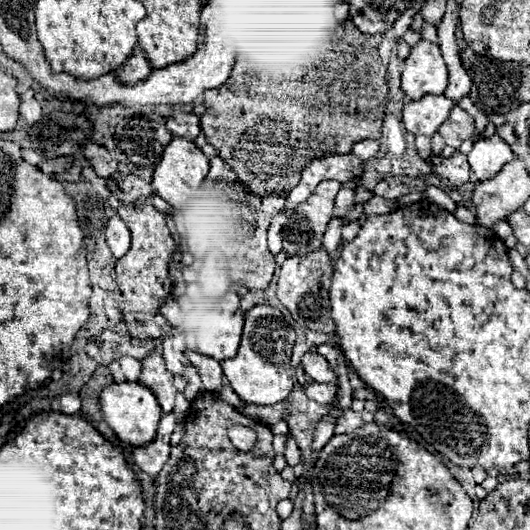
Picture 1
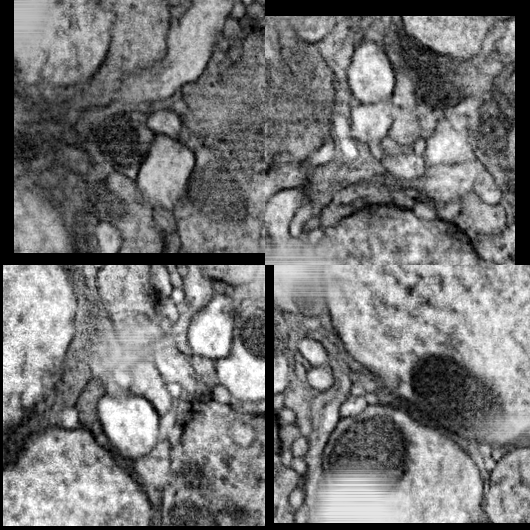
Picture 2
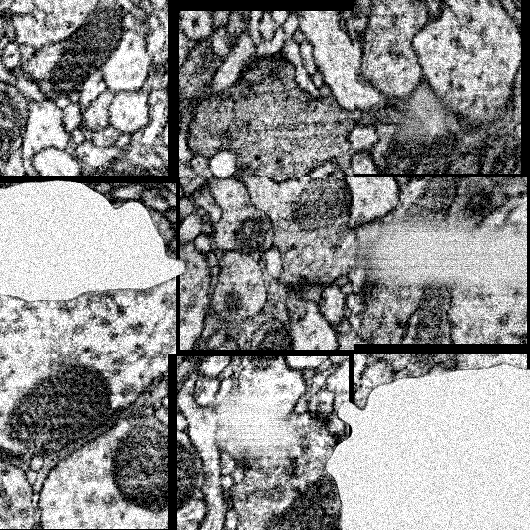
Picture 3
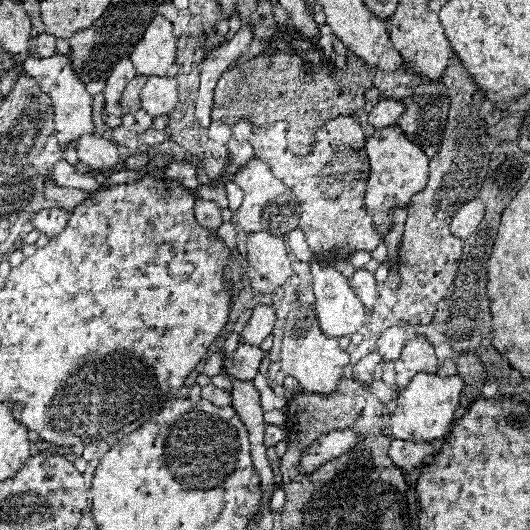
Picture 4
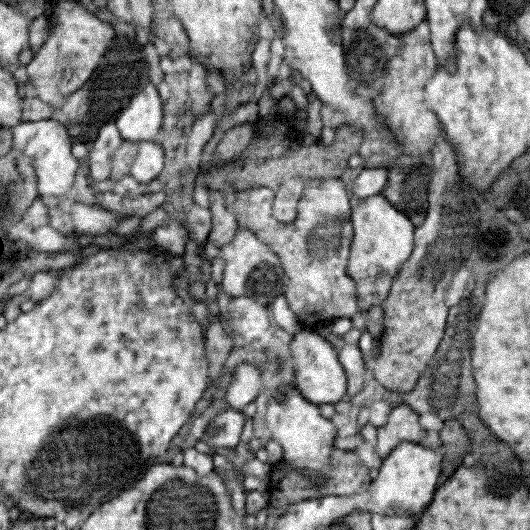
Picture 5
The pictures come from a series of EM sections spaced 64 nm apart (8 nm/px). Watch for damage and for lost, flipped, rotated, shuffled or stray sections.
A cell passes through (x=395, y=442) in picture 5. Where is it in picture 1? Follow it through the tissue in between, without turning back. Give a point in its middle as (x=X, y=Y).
(x=155, y=377)

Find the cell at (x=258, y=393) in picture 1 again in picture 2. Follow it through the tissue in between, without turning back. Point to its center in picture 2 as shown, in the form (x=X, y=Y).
(x=253, y=371)

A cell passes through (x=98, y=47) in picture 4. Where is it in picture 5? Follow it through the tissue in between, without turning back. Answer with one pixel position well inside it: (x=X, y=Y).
(x=123, y=72)

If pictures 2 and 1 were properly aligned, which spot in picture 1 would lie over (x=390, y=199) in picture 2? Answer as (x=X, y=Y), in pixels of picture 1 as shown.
(x=432, y=200)

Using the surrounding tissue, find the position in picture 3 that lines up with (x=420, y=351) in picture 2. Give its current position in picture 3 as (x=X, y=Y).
(x=101, y=362)

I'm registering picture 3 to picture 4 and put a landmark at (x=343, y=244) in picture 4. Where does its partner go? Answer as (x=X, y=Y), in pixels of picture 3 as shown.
(x=317, y=271)

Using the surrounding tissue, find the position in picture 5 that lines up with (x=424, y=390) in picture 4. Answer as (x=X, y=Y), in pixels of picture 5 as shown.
(x=406, y=458)

